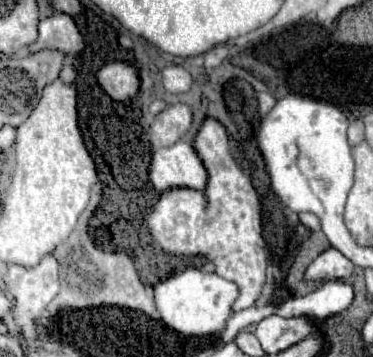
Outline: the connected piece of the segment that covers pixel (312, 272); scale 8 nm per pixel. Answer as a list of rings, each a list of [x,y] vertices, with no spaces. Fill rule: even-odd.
[[[330,247],[322,251],[304,273],[306,283],[318,283],[326,279],[348,279],[354,271],[354,265],[348,257],[344,257],[338,249]]]

